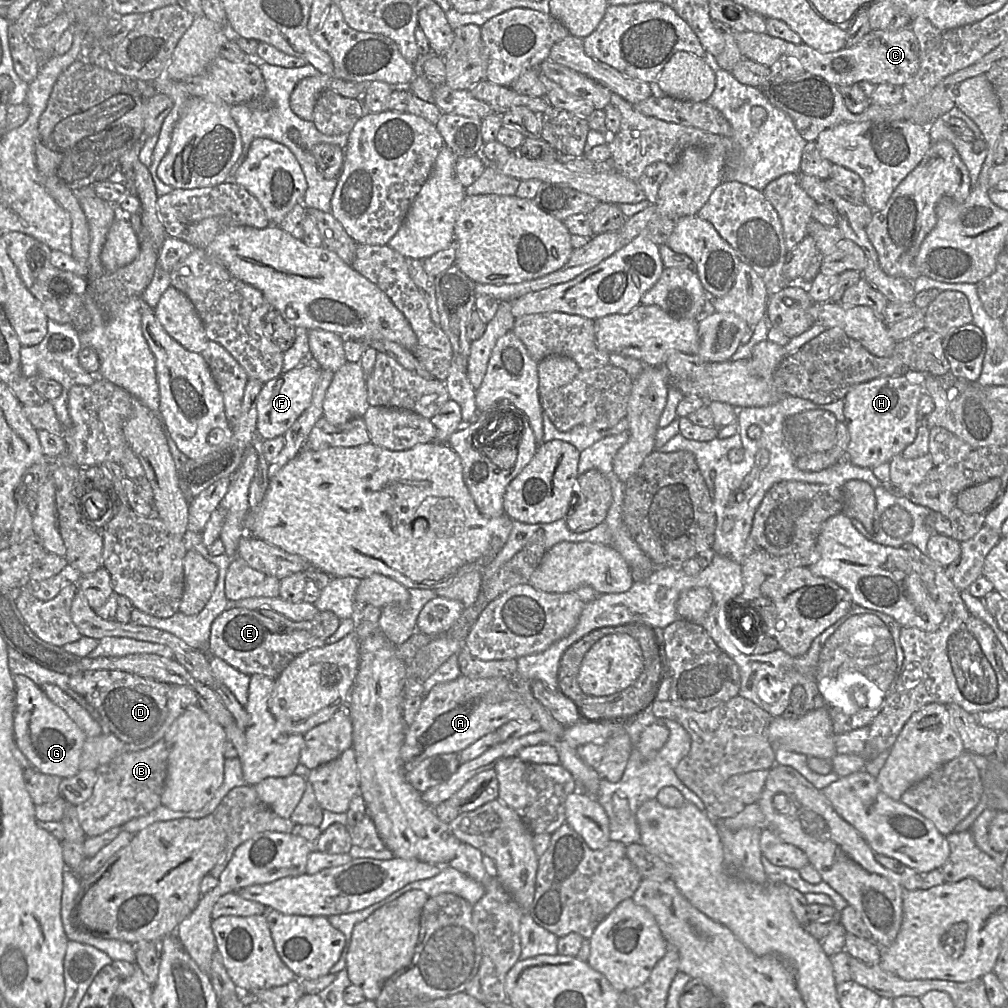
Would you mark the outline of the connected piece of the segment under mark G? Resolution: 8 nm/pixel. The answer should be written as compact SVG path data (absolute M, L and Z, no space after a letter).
M13 675L13 680L16 691L13 733L18 749L32 767L43 774L62 779L74 776L80 771L79 763L86 734L33 680L23 675Z

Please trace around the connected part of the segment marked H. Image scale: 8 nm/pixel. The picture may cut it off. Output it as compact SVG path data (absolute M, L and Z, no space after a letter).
M907 375L876 378L853 387L843 399L844 422L849 432L847 460L872 470L902 455L903 450L916 438L919 425L917 409L923 393L920 381Z

